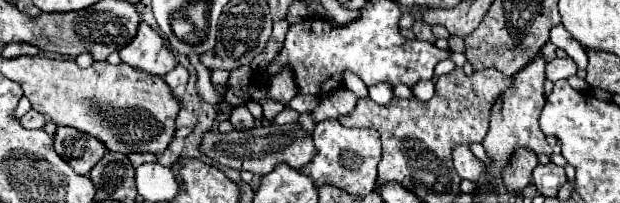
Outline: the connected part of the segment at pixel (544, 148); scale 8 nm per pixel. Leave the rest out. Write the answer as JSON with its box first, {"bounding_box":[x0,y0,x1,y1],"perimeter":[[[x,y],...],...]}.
{"bounding_box":[483,52,561,184],"perimeter":[[[539,52],[537,58],[533,58],[533,62],[529,62],[529,66],[525,66],[523,70],[519,70],[513,76],[511,88],[507,88],[491,108],[491,126],[489,126],[489,132],[483,140],[483,148],[485,148],[487,156],[491,158],[491,164],[487,166],[487,174],[491,176],[491,184],[495,184],[503,178],[503,170],[511,162],[517,148],[529,148],[535,154],[547,154],[547,156],[561,152],[560,142],[555,146],[547,144],[545,134],[541,134],[541,128],[537,122],[539,114],[547,102],[545,92],[543,92],[543,84],[547,80],[545,66],[547,66],[547,60]]]}

